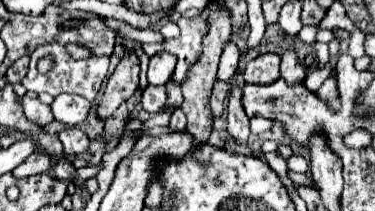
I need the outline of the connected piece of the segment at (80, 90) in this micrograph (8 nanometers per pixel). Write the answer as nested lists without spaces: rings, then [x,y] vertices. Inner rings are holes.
[[[50,43],[50,45],[42,45],[38,47],[32,55],[30,55],[30,69],[28,69],[28,75],[22,79],[22,85],[28,89],[28,91],[36,91],[36,93],[50,93],[50,95],[60,95],[60,93],[76,93],[76,95],[82,95],[86,97],[88,101],[92,101],[96,97],[96,93],[100,91],[100,85],[102,85],[102,79],[106,77],[106,71],[108,71],[108,57],[88,57],[88,59],[72,59],[70,53],[58,45],[58,43]],[[50,55],[54,59],[54,65],[48,73],[40,73],[38,71],[38,61],[42,57]]]

